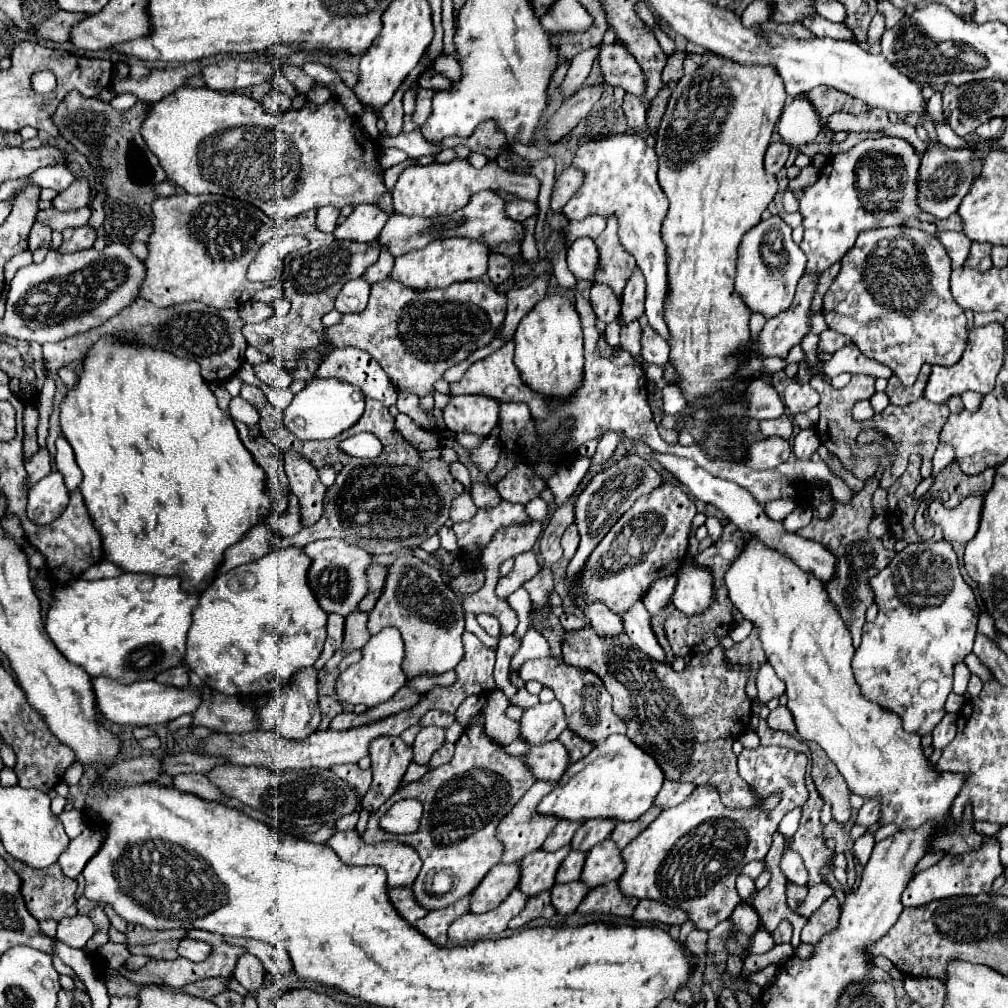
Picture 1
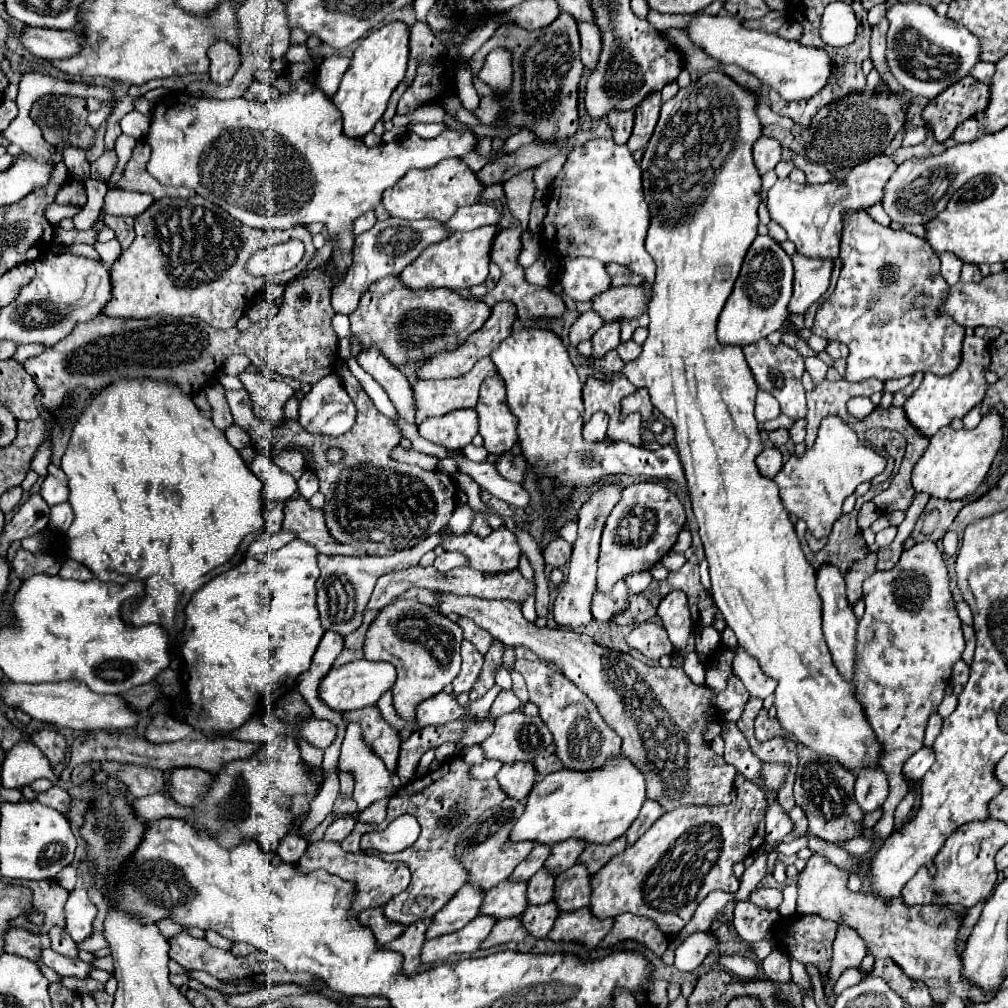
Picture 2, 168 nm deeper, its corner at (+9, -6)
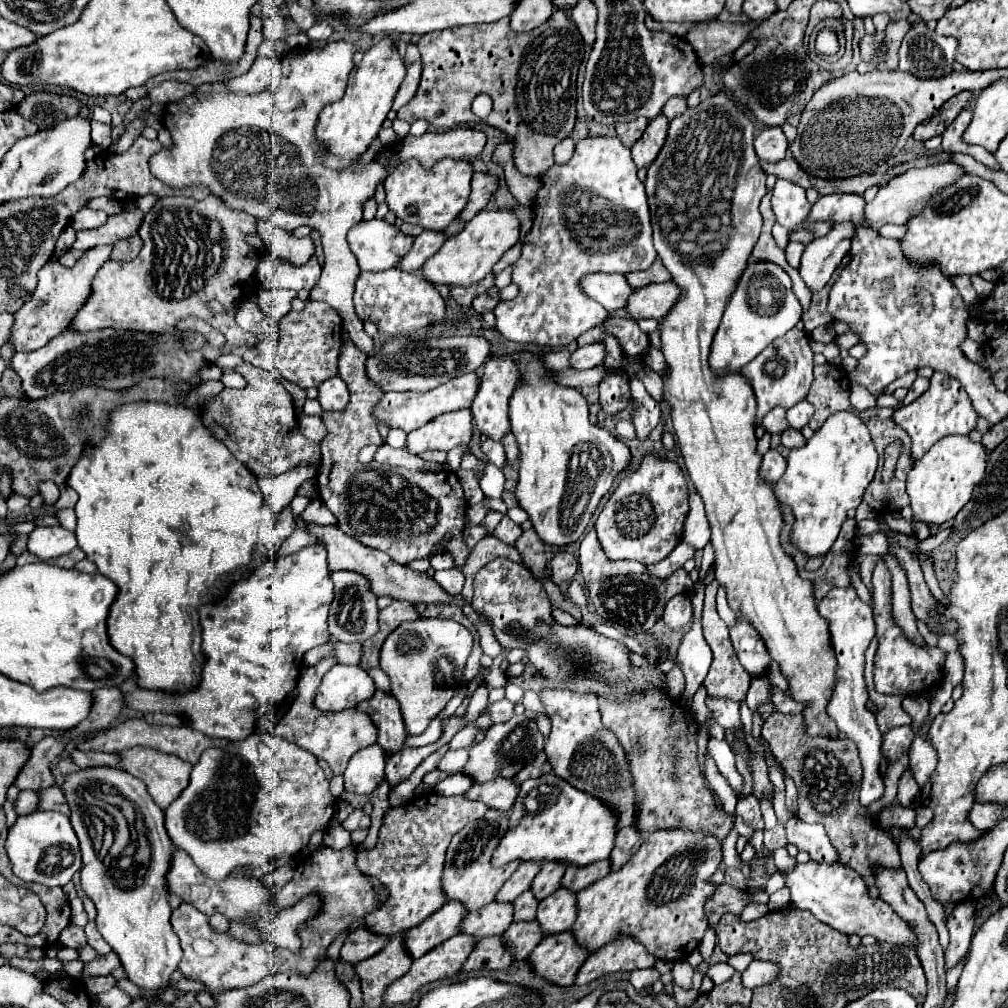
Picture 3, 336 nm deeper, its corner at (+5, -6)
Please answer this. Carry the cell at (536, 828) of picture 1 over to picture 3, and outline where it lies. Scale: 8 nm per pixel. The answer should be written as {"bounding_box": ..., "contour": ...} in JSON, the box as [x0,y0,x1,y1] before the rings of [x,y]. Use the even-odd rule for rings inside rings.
{"bounding_box":[442,811,516,913],"contour":[[[486,811],[486,815],[474,823],[468,823],[464,829],[460,829],[452,841],[450,841],[450,847],[446,851],[446,861],[444,861],[444,873],[442,873],[442,889],[444,889],[444,895],[448,901],[460,901],[468,913],[472,911],[478,911],[480,907],[488,905],[490,901],[494,901],[496,893],[500,891],[500,887],[504,885],[504,881],[516,871],[516,863],[514,867],[490,867],[490,855],[494,851],[494,847],[498,845],[498,839],[502,837],[502,831],[506,829],[506,815],[504,813],[498,813],[498,811]]]}

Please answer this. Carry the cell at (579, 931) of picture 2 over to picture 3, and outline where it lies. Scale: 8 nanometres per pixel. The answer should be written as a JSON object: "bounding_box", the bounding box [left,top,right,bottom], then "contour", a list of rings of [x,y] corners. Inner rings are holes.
{"bounding_box":[526,931,588,987],"contour":[[[570,931],[544,937],[526,959],[534,973],[544,981],[560,987],[572,985],[576,971],[588,957],[588,951],[578,947]]]}

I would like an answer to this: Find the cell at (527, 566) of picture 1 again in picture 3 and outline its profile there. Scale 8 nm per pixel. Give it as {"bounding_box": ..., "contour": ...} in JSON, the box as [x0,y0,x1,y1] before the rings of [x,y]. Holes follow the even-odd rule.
{"bounding_box":[494,515,522,545],"contour":[[[504,515],[502,521],[498,523],[498,527],[494,529],[494,537],[498,537],[500,541],[504,541],[508,545],[514,545],[514,541],[520,537],[520,533],[522,533],[522,529],[514,521],[510,521],[508,515]]]}

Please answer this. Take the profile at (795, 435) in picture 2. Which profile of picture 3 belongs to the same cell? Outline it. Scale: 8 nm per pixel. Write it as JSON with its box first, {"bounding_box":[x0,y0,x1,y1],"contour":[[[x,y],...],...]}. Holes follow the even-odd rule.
{"bounding_box":[786,399,814,429],"contour":[[[804,399],[804,401],[796,403],[794,407],[786,409],[786,419],[788,419],[790,427],[794,427],[794,429],[802,429],[804,425],[808,425],[812,413],[814,413],[814,407],[810,407],[810,403]]]}

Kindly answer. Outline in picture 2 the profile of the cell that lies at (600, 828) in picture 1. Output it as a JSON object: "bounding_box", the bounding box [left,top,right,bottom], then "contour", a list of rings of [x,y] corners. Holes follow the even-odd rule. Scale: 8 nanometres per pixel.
{"bounding_box":[546,839,588,875],"contour":[[[566,839],[562,843],[556,843],[554,853],[550,853],[550,857],[546,861],[546,869],[550,873],[560,875],[562,871],[570,869],[578,861],[578,857],[580,857],[580,853],[584,851],[586,845],[588,843],[584,839]]]}

